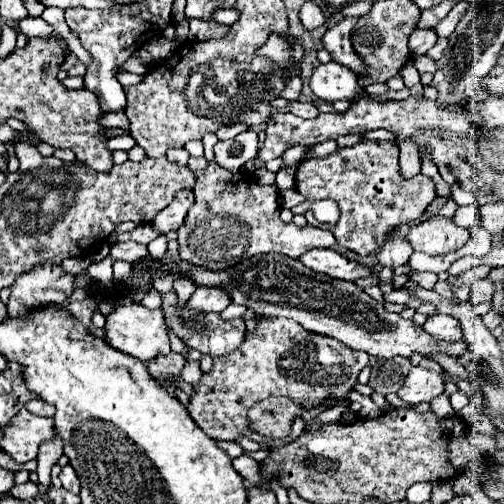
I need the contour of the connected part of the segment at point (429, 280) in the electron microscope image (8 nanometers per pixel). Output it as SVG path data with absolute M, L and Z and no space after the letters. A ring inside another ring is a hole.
M410 272L404 280L414 280L420 288L426 288L426 290L432 290L434 284L436 284L436 274L432 272Z

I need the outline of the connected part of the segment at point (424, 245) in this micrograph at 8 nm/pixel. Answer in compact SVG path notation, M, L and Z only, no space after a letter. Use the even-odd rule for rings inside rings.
M432 216L410 228L408 240L414 252L426 252L430 256L442 256L462 248L470 234L466 228L456 226L450 218Z

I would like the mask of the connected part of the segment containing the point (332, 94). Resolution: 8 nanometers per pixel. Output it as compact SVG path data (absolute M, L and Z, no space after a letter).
M336 62L320 64L318 68L314 68L310 78L310 90L316 98L326 102L352 100L364 92L364 88L358 86L356 72Z

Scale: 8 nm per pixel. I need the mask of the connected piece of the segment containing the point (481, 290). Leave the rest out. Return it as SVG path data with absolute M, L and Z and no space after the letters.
M488 278L478 280L478 282L471 287L470 302L472 304L486 302L486 300L492 298L492 294L494 294L494 284L492 284Z

